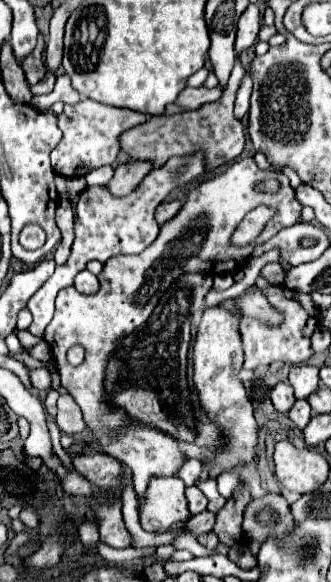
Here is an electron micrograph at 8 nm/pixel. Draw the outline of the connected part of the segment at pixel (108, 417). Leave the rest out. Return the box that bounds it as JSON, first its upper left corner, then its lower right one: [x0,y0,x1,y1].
[44,158,302,496]

